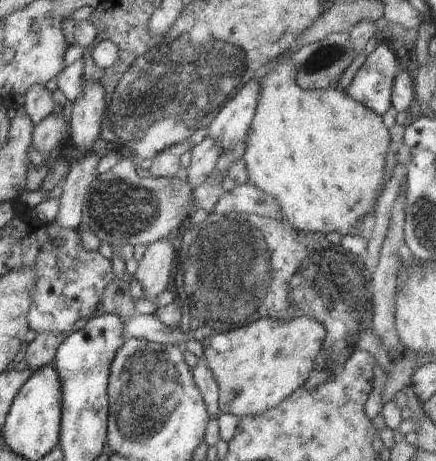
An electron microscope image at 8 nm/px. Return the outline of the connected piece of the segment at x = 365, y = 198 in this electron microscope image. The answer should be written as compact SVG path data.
M282 57L274 69L268 71L266 75L261 79L262 89L260 89L260 95L258 95L258 107L256 107L256 113L254 113L254 121L252 121L251 129L248 131L248 137L246 137L246 151L244 151L244 165L248 168L247 182L254 187L258 187L261 191L272 195L278 205L280 205L280 217L282 219L288 219L290 225L294 227L296 231L302 231L302 233L339 233L340 237L350 235L353 229L356 227L360 219L363 219L365 215L374 211L376 205L378 205L378 197L382 195L385 178L386 157L388 153L388 147L390 145L391 136L389 129L384 126L380 116L376 115L367 109L364 105L360 105L358 101L355 101L346 95L344 90L340 87L331 87L327 89L306 91L302 87L298 86L298 83L294 81L296 73L294 73L294 65L288 57Z

